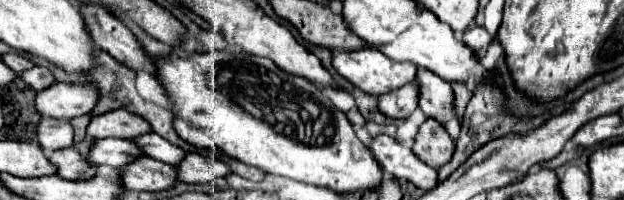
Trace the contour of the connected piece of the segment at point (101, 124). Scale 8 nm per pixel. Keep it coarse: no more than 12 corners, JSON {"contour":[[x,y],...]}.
{"contour":[[128,110],[94,116],[90,138],[134,140],[152,132]]}

